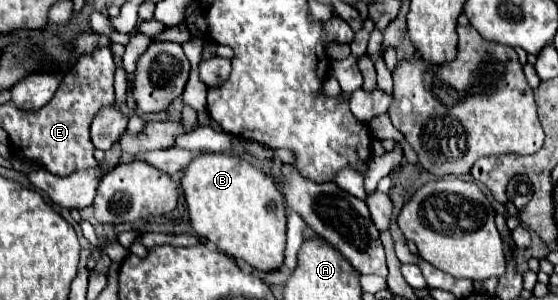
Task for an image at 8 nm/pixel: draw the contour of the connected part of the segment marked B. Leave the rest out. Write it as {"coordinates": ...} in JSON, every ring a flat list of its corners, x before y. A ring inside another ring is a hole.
{"coordinates":[[202,153,196,159,192,159,192,163,184,169,180,185,184,189,186,205,190,211,190,223,200,237,212,241,218,251,224,251,230,257,244,259,256,269,272,271,282,265,286,245,286,203,282,191,262,169,254,169,252,163,240,159,238,155]]}

